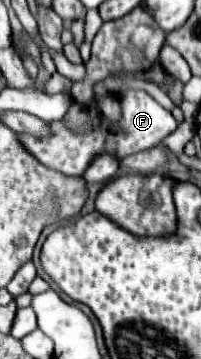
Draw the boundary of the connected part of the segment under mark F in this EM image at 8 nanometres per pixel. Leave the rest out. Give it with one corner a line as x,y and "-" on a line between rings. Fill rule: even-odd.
124,89
118,93
118,99
122,105
122,121
118,121
118,123
108,121
104,115
100,115
96,111
90,111
90,117
94,121
94,129
90,133
78,135
78,133
72,133
70,129
66,129
66,125
62,121
52,121
50,137
36,139
36,137
28,137
28,135
20,135
20,141
44,165
48,165
56,171
62,171
66,175
82,175
98,153
110,153
112,157
122,159
126,155
152,149
154,145
162,143
162,139
178,127
178,121
174,119
174,115
168,109
164,109
158,101
154,101
146,91

